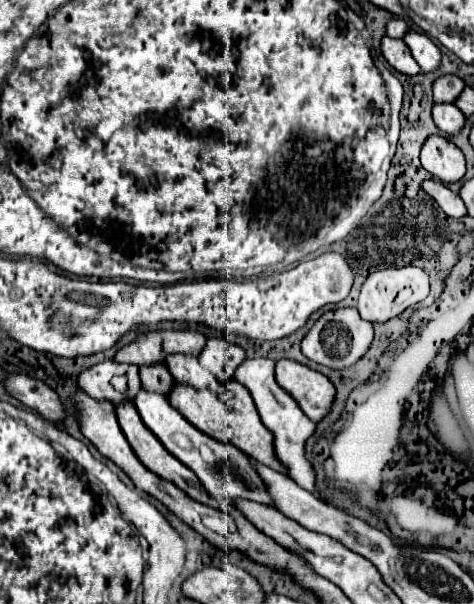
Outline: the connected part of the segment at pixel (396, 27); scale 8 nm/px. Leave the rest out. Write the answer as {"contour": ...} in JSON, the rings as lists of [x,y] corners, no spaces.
{"contour":[[[391,17],[389,21],[387,21],[387,35],[389,37],[401,37],[401,33],[405,33],[405,29],[407,29],[407,23],[401,19],[401,17]]]}

